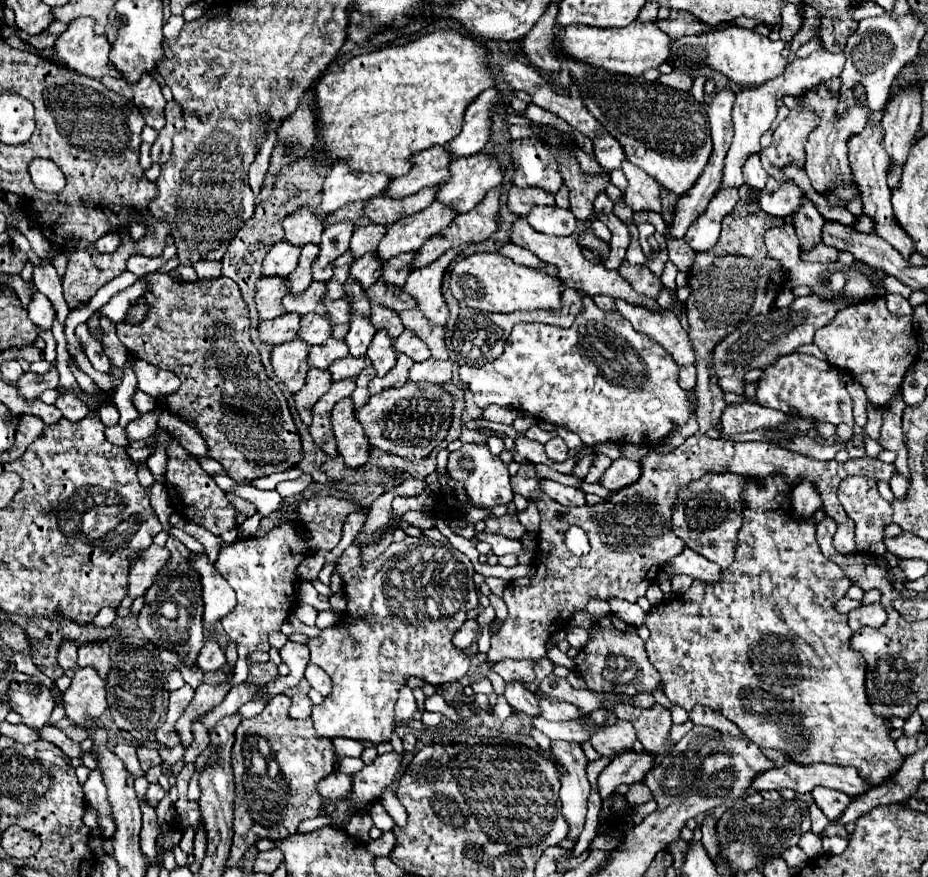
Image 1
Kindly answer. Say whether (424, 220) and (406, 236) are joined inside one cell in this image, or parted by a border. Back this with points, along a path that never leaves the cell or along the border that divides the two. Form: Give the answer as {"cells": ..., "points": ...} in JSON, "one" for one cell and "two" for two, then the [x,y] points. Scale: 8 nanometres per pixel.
{"cells":"one","points":[[414,227]]}

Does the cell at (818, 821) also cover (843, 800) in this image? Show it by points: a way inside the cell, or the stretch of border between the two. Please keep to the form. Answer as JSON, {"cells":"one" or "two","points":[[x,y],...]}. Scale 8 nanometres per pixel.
{"cells":"two","points":[[814,801],[818,805],[818,808],[820,808],[821,813],[824,813],[825,817],[828,817],[830,822]]}

